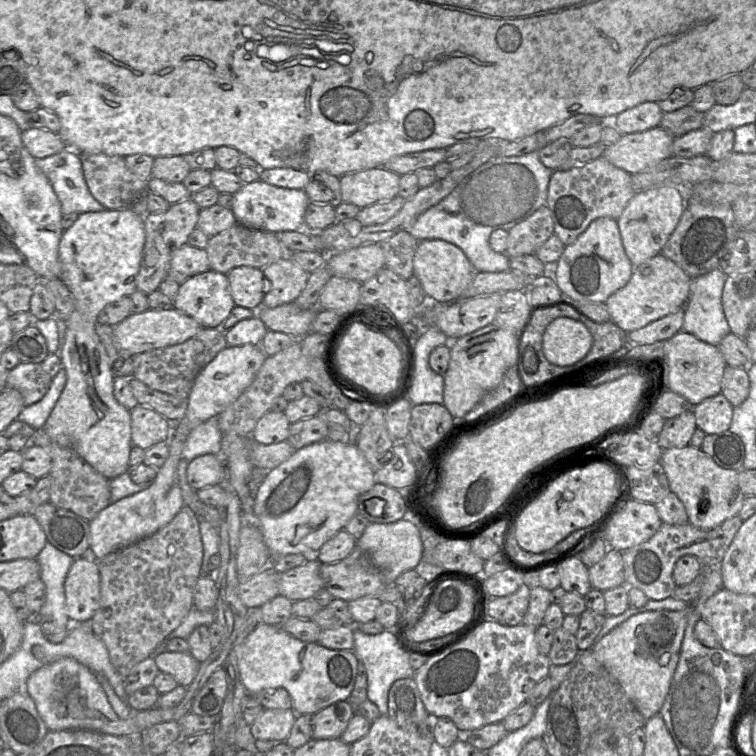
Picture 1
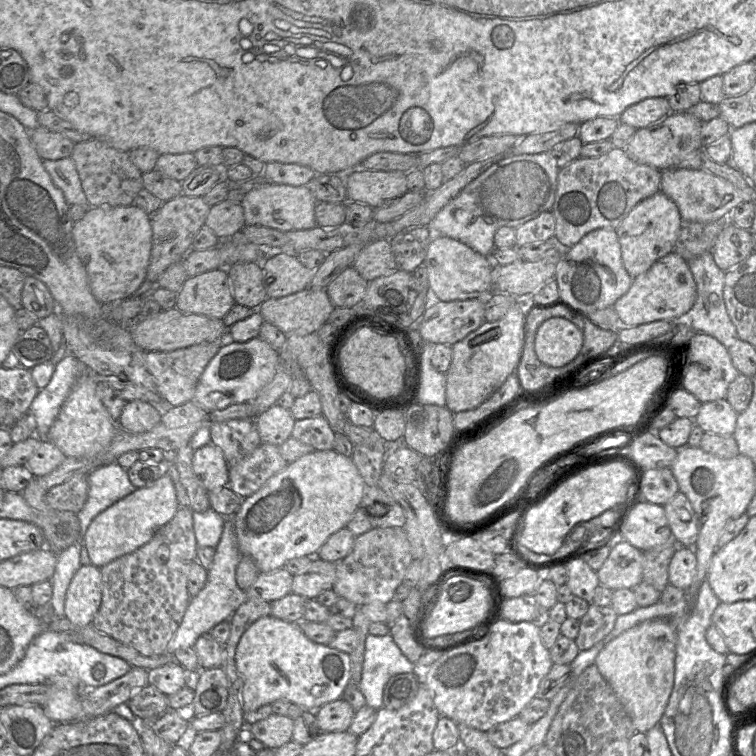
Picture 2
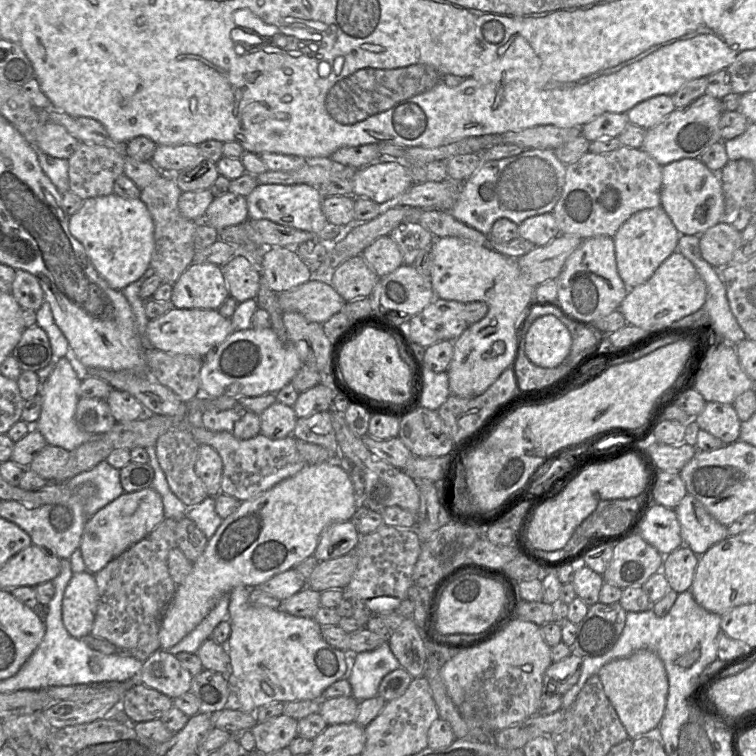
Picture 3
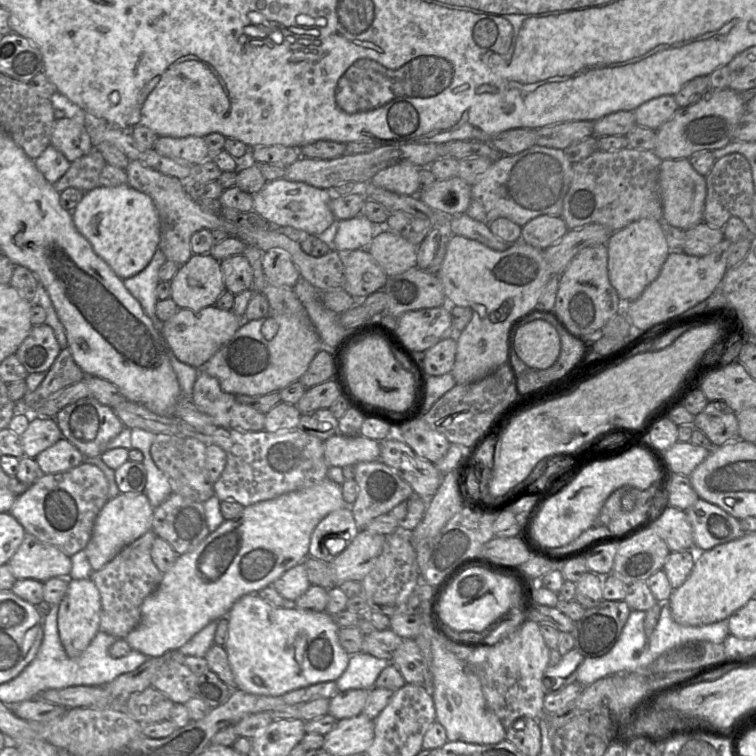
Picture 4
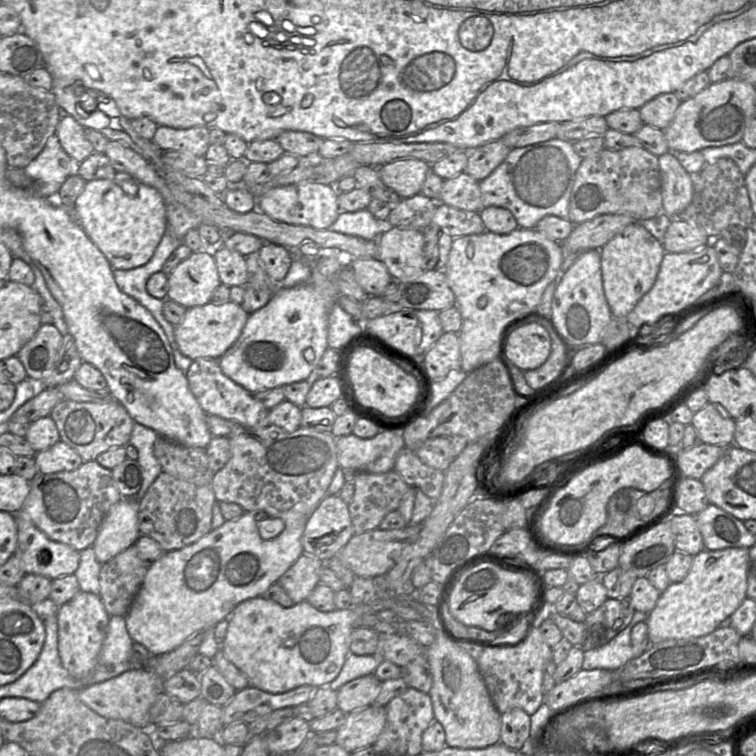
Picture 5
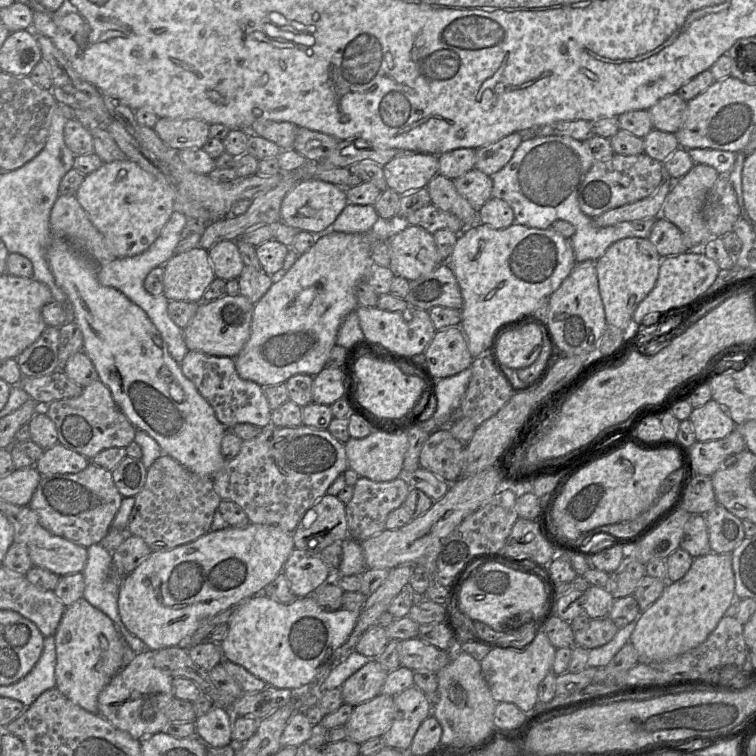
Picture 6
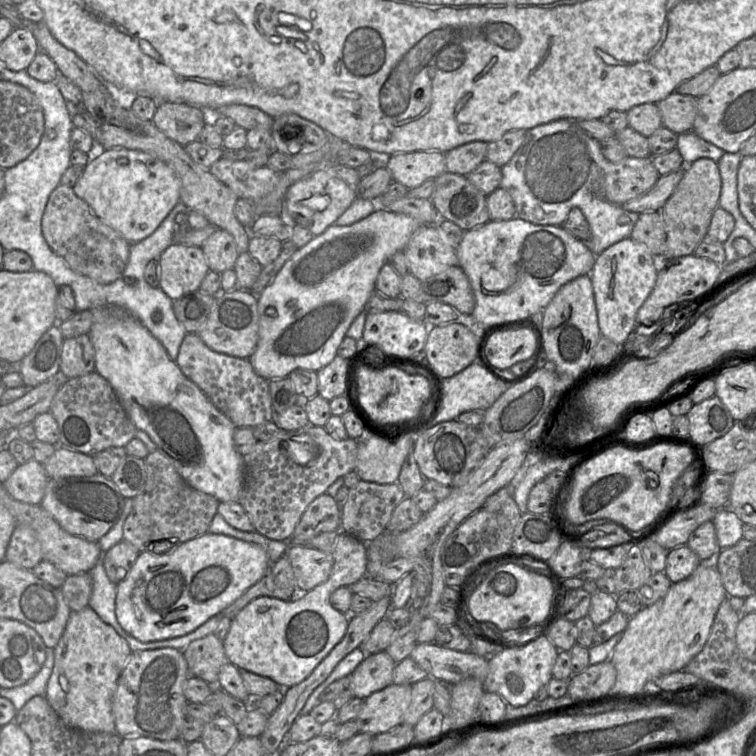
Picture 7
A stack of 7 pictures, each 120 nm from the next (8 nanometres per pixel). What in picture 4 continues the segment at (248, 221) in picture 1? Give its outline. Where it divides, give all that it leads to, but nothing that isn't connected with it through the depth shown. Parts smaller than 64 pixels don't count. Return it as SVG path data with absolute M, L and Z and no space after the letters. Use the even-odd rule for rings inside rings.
M279 178L267 181L260 191L253 194L253 211L270 225L292 227L315 236L327 236L334 230L336 221L331 201L331 194L326 189Z

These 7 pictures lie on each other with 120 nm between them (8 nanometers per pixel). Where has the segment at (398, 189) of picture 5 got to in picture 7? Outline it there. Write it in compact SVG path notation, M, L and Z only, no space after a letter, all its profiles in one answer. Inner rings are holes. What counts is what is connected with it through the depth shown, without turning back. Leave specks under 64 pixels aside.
M439 151L396 153L384 157L384 165L390 171L393 181L411 189L443 174L446 171L446 158Z

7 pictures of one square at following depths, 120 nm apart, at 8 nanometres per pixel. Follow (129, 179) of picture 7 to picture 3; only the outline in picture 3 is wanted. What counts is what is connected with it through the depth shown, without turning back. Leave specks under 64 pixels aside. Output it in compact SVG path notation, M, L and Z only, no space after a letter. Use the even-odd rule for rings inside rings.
M115 193L89 198L69 217L69 230L85 248L98 274L116 290L137 281L150 267L154 249L154 222L140 199L126 199Z

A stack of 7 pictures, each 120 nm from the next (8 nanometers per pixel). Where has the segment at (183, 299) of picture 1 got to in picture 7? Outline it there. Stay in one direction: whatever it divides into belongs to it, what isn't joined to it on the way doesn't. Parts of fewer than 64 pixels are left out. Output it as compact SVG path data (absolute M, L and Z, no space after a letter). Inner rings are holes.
M174 242L159 257L160 288L176 300L200 289L210 271L202 248Z

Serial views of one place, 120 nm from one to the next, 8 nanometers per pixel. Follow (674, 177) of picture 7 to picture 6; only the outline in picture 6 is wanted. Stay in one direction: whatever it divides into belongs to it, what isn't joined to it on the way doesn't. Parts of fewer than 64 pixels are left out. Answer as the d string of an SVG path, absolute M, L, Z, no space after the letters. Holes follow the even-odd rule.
M666 178L648 197L610 209L592 218L594 225L607 227L621 222L634 221L647 217L659 217L666 197L673 186L673 182L674 180Z

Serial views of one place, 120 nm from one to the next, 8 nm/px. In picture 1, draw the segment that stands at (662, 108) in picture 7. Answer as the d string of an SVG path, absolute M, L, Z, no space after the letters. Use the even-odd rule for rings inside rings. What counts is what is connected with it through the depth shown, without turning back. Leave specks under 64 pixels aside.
M647 101L616 115L612 122L621 134L645 131L660 126L663 111L657 102Z

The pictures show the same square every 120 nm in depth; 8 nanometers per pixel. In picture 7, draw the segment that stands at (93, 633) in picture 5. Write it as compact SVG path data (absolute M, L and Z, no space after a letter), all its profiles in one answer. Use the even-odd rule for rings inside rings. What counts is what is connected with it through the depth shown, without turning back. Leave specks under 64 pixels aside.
M92 608L71 613L54 648L54 666L44 694L65 725L96 733L115 732L113 696L131 654L128 642Z

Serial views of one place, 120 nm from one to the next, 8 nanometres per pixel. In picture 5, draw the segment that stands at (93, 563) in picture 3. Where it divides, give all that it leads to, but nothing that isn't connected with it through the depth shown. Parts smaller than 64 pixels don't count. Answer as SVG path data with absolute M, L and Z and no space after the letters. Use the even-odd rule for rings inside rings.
M130 498L121 499L104 517L92 545L101 564L134 545L141 535L138 526L138 502Z

